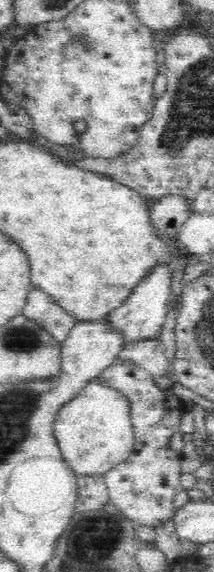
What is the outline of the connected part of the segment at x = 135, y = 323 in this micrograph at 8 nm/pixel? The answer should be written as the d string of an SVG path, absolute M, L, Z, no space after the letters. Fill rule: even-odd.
M170 264L160 265L160 267L154 269L154 271L133 290L133 293L130 294L130 297L122 304L122 307L118 307L118 309L110 312L105 317L105 323L109 325L109 329L118 332L125 343L140 341L141 339L158 338L166 319L167 301L172 293L172 270L173 266Z

